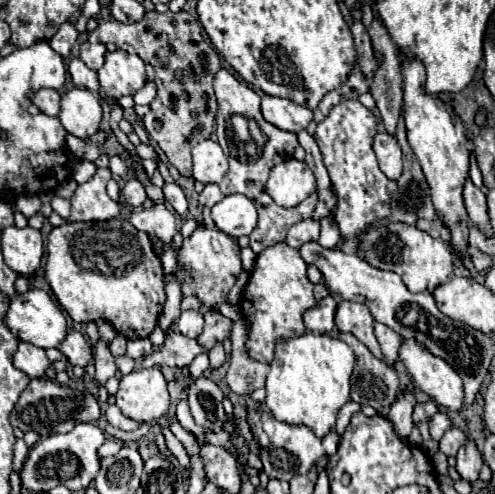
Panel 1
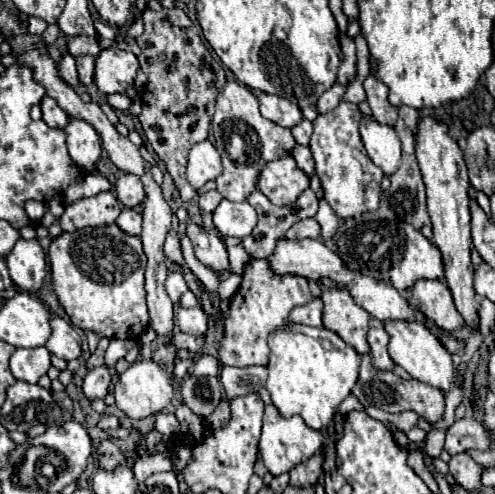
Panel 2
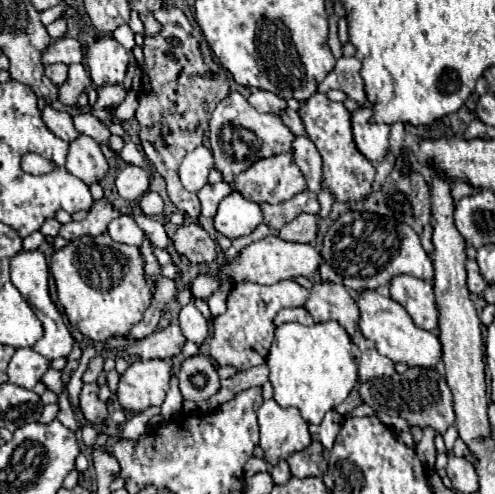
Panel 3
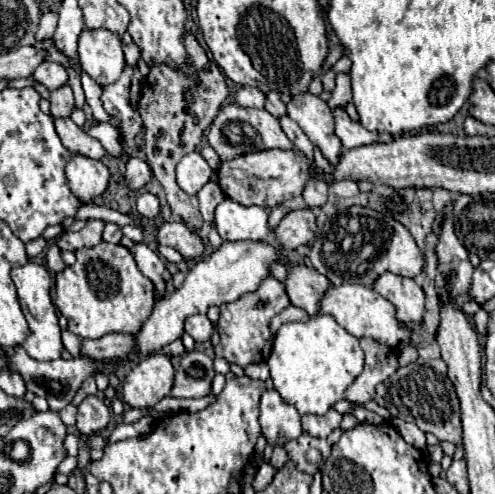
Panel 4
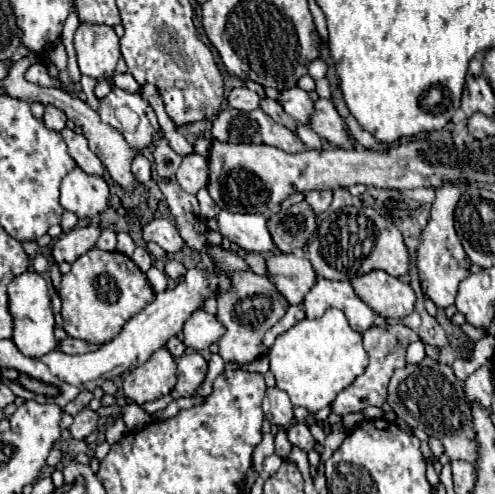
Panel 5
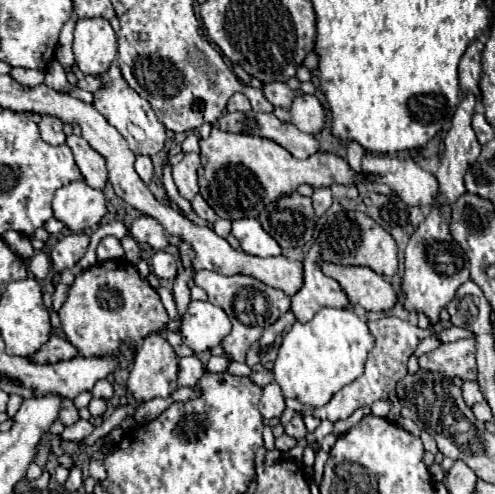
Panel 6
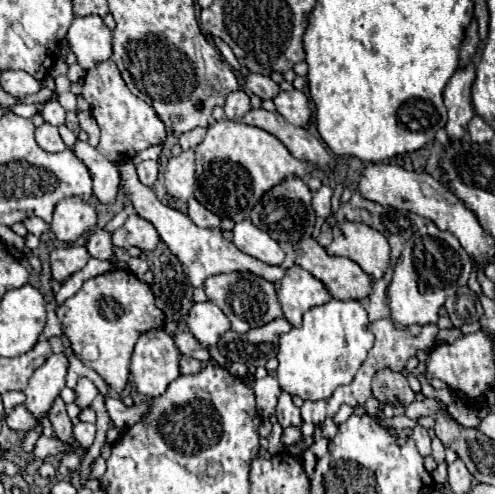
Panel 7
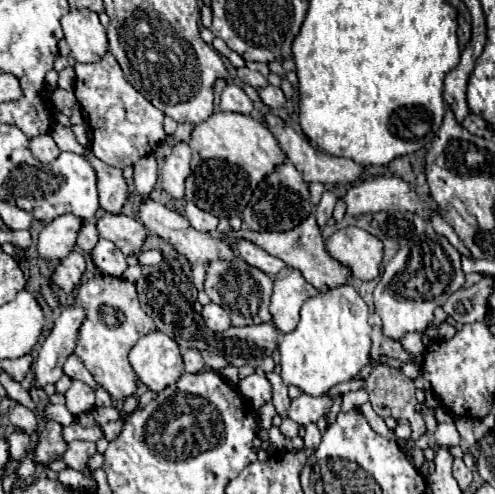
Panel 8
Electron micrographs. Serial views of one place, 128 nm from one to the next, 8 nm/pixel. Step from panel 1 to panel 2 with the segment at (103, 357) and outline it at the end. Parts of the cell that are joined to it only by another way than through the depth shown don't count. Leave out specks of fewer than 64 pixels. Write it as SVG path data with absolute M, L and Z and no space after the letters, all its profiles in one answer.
M106 364L92 368L84 378L84 394L90 400L104 398L108 394L108 386L110 386L110 372L108 372Z

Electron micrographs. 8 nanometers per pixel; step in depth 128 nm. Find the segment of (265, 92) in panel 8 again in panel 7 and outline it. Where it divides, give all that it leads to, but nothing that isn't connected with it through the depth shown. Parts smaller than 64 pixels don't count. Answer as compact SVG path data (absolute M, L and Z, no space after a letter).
M290 90L290 92L280 92L274 98L274 104L278 108L278 112L294 126L306 126L310 122L312 110L310 110L310 102L306 98L304 92L300 90Z

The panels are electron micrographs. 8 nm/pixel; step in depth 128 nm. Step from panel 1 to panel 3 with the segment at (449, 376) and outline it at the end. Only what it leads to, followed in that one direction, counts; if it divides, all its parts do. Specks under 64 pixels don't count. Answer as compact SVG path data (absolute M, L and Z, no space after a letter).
M362 292L362 296L356 302L360 308L358 330L376 344L382 356L390 358L396 364L406 364L410 368L436 368L440 364L442 344L438 336L424 328L418 328L410 314L398 302L378 292Z

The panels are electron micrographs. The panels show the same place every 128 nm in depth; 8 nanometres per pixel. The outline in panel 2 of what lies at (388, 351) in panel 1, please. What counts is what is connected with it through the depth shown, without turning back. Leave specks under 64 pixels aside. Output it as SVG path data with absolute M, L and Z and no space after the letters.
M372 326L368 332L368 342L370 342L370 356L380 370L392 370L394 362L388 354L388 332L382 326Z

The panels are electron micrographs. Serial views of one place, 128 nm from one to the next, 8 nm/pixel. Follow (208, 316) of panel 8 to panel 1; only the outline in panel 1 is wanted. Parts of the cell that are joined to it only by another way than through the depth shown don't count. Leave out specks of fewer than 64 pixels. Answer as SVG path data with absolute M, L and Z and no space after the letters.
M186 310L182 312L182 316L178 318L178 330L188 336L188 338L196 338L202 334L204 328L204 318L200 312L196 310Z

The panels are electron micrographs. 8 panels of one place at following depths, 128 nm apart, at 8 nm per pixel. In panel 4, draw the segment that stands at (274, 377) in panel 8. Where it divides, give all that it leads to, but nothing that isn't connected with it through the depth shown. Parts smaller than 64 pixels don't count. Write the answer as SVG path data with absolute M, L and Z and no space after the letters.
M304 432L300 438L290 440L284 448L286 448L286 452L288 452L290 460L292 460L292 462L296 462L296 468L298 468L300 472L316 474L316 472L318 472L318 466L308 464L308 462L306 462L306 458L304 458L304 452L306 452L310 446L320 446L320 438L312 438L310 434L306 434L306 432Z

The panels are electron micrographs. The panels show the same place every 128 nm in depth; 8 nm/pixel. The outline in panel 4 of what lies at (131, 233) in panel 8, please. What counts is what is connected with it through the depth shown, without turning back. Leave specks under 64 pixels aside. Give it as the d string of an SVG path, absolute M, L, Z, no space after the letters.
M166 222L158 230L158 242L176 248L184 258L202 258L204 242L198 232L190 230L184 222Z

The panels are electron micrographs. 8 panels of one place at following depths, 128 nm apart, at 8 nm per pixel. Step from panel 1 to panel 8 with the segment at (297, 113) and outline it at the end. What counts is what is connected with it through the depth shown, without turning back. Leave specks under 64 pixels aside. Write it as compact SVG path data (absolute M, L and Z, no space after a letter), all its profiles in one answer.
M228 84L220 96L220 110L222 112L250 114L252 112L252 100L246 96L246 92L240 86Z

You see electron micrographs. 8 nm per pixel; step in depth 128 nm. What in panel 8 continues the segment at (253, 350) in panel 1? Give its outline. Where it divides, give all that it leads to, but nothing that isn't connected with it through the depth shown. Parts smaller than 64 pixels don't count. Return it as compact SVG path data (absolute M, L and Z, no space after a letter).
M216 260L208 266L206 274L206 294L210 300L218 306L222 306L230 318L232 326L248 326L248 324L262 324L270 322L272 314L268 310L270 296L272 296L272 280L268 274L260 272L258 268L252 268L250 264L244 264L244 260L232 260L232 262L222 262Z

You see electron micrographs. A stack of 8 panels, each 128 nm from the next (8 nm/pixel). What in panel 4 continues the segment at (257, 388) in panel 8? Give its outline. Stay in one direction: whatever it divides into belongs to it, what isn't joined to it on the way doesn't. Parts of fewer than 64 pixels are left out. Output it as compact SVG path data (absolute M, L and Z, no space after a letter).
M266 390L260 400L260 426L268 444L286 444L302 434L300 414L292 404L284 404L276 390Z

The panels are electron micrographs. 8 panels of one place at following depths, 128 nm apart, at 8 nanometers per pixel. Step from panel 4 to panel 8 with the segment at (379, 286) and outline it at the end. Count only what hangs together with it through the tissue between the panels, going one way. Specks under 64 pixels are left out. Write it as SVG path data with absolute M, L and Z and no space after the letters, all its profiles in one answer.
M314 214L308 216L308 220L304 220L304 224L300 224L300 228L294 228L292 232L252 232L252 230L238 230L238 232L232 232L234 240L236 240L236 236L248 236L248 240L256 240L256 244L260 244L268 254L284 260L286 266L300 270L304 274L304 278L314 288L318 288L322 292L346 284L346 280L352 276L352 272L350 272L348 266L340 264L338 260L334 260L326 252L324 238L322 238L322 234L318 230Z

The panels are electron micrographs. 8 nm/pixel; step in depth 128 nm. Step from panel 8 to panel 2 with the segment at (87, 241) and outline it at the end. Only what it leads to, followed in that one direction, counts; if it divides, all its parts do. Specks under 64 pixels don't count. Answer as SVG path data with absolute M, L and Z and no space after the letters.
M124 208L116 220L116 224L128 232L128 234L134 234L134 236L140 236L142 232L142 214L132 210L132 208Z

